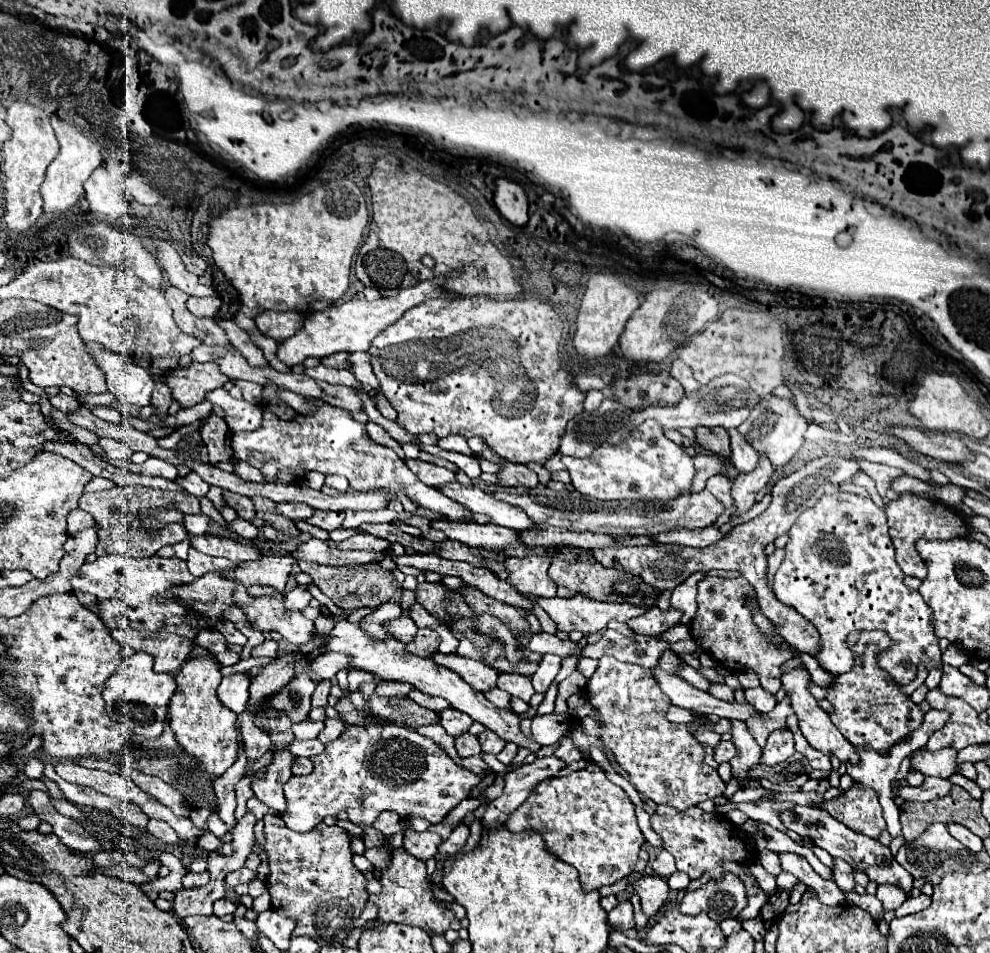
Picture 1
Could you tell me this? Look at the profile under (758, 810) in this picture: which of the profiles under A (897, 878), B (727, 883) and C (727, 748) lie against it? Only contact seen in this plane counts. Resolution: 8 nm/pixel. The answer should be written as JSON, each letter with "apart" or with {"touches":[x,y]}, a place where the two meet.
{"A":{"touches":[784,825]},"B":"apart","C":"apart"}

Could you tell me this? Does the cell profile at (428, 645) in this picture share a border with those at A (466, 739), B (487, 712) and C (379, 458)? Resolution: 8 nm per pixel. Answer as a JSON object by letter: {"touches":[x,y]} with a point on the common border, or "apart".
{"A":"apart","B":{"touches":[415,654]},"C":"apart"}

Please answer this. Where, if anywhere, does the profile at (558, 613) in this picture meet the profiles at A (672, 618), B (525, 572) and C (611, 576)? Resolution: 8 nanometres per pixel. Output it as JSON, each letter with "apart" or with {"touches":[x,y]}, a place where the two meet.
{"A":{"touches":[638,615]},"B":{"touches":[545,597]},"C":{"touches":[602,600]}}

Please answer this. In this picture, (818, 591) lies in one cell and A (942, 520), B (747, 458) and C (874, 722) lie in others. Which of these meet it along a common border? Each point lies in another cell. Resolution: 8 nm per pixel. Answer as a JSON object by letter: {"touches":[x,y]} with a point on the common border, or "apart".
{"A":{"touches":[892,544]},"B":"apart","C":{"touches":[878,655]}}

